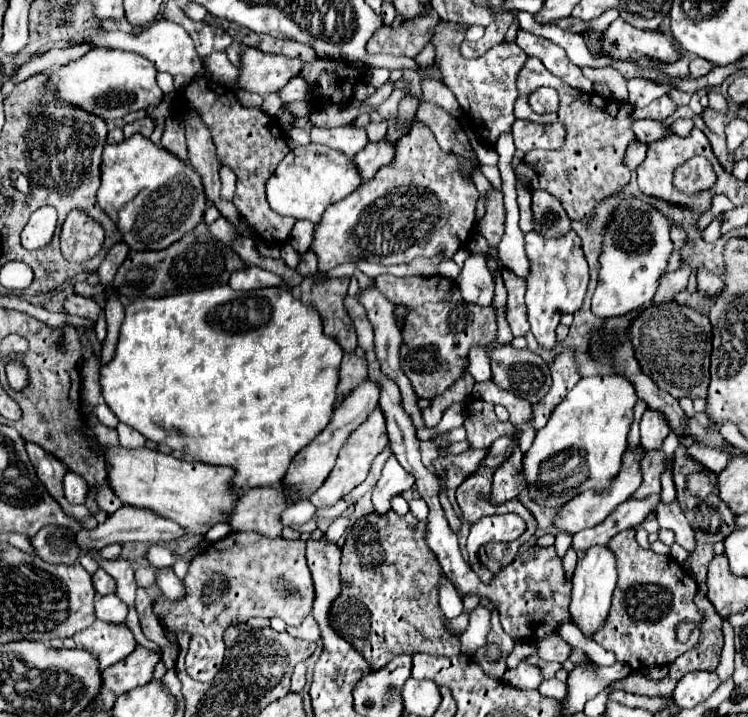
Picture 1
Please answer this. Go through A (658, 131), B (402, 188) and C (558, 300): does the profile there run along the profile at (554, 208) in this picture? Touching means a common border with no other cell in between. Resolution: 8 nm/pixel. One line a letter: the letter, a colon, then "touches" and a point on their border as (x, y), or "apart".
A: apart
B: apart
C: touches (551, 237)

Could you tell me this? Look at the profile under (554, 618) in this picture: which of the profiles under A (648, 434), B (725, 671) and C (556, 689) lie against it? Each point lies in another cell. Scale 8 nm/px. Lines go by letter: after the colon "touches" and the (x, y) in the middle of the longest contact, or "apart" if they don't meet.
A: apart
B: apart
C: apart

